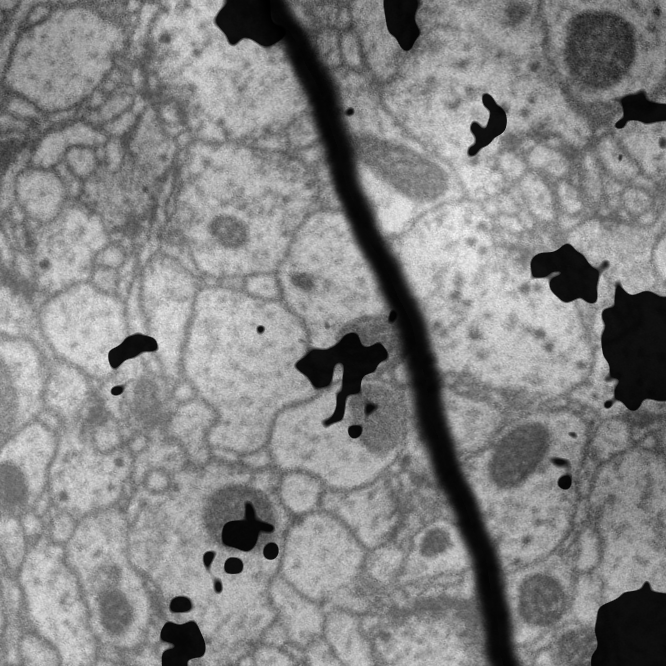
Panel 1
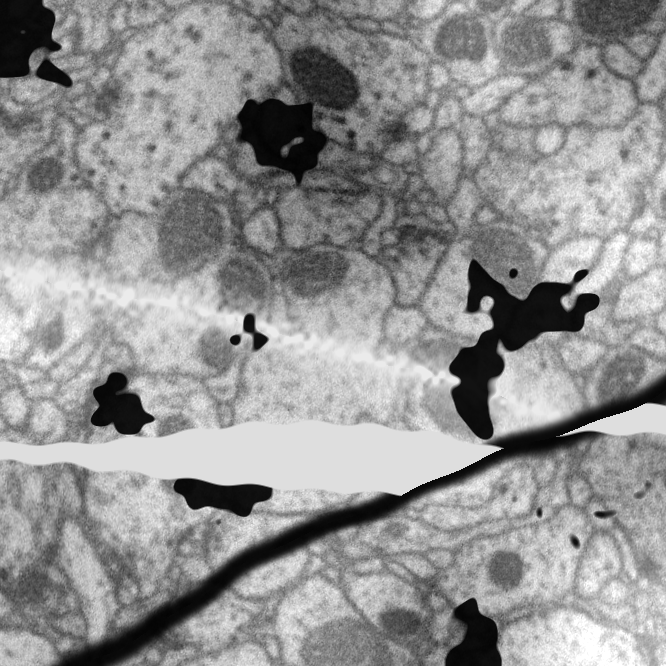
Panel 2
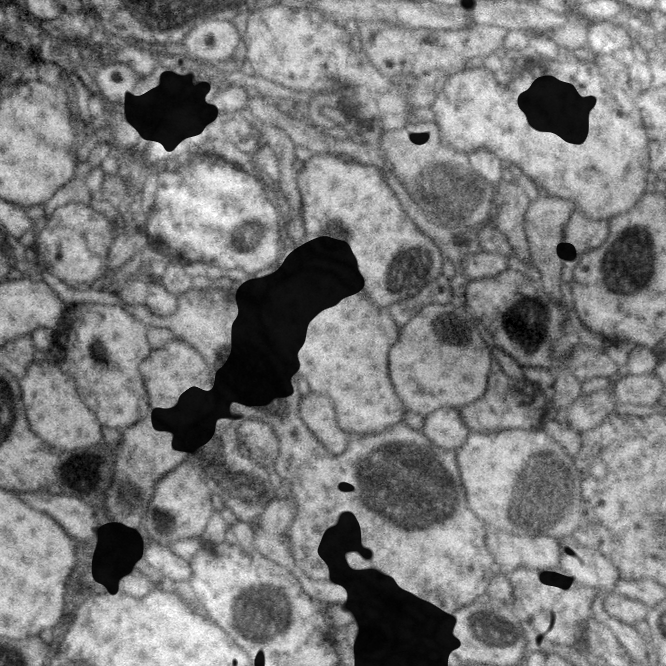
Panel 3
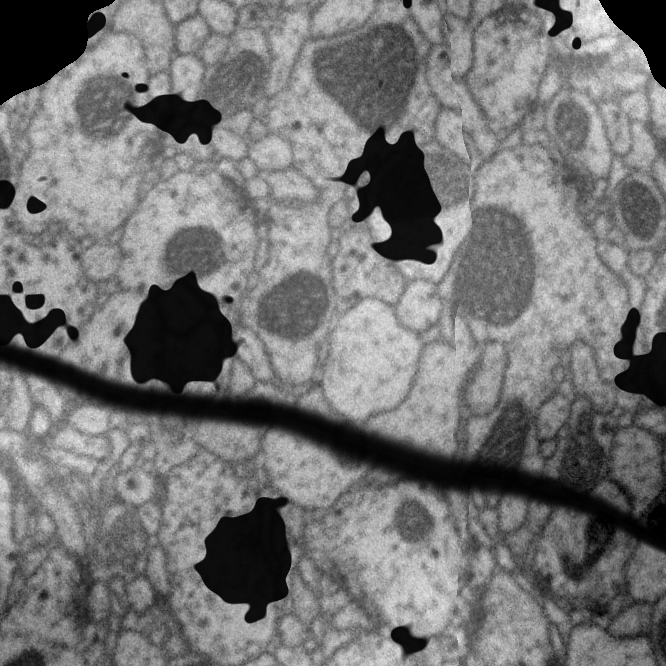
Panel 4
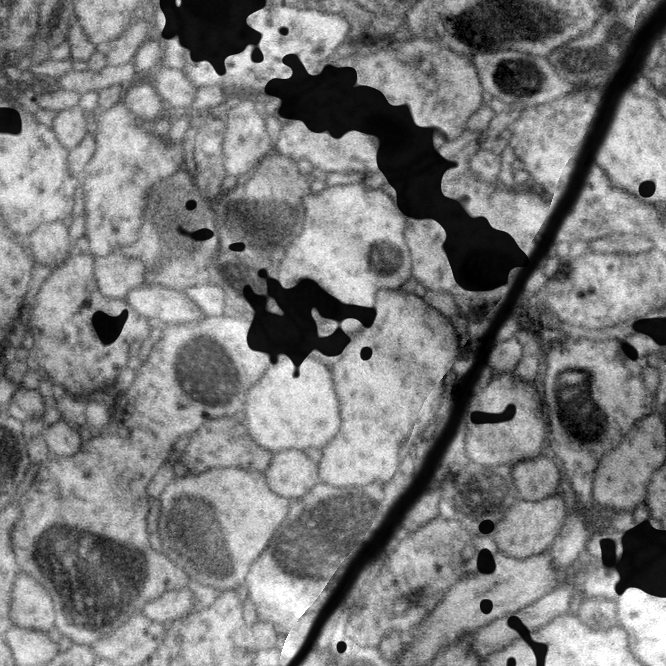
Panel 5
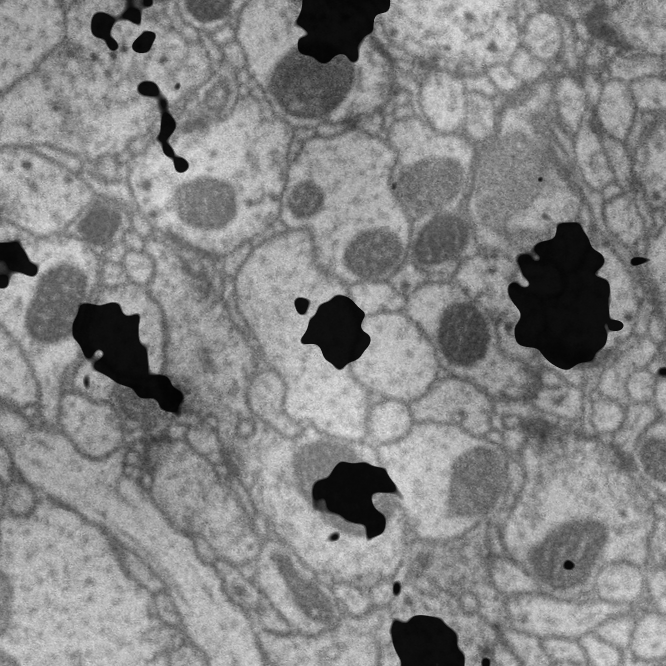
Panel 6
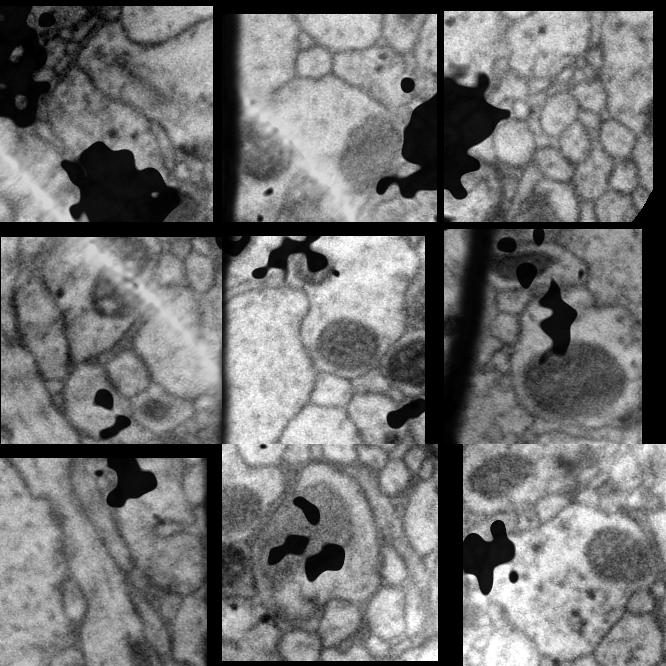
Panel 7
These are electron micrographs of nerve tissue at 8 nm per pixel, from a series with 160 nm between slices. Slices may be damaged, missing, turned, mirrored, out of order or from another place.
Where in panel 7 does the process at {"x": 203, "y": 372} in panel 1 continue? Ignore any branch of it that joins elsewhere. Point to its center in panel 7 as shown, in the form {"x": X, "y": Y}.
{"x": 253, "y": 380}

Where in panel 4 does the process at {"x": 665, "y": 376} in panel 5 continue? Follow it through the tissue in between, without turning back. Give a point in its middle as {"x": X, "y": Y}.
{"x": 635, "y": 617}

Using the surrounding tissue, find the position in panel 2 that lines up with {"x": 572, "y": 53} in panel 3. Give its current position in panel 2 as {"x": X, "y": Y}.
{"x": 119, "y": 40}

